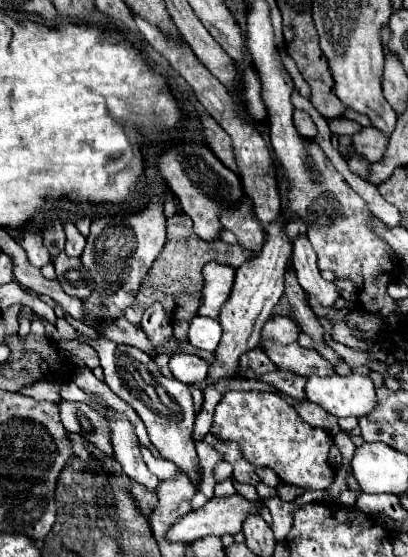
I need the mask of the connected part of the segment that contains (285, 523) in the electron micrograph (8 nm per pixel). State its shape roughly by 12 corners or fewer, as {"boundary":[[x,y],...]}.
{"boundary":[[278,496],[264,500],[272,514],[272,530],[283,541],[292,528],[296,504]]}

